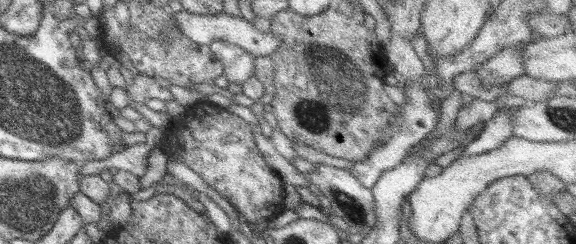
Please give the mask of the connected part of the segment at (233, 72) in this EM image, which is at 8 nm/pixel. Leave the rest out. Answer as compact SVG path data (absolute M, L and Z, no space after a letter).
M213 40L206 45L209 51L221 62L228 83L242 84L252 76L252 55L240 47Z

